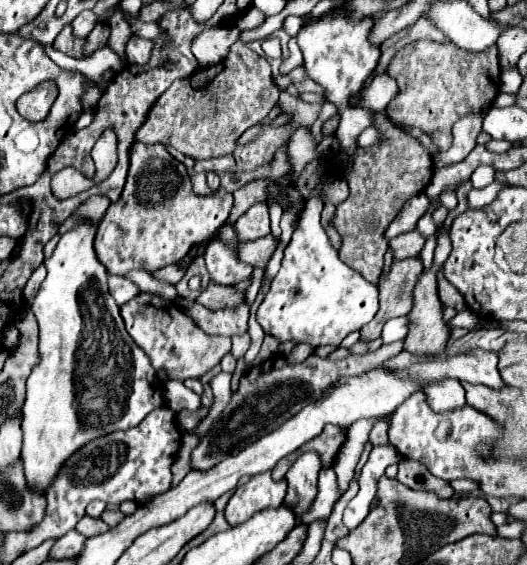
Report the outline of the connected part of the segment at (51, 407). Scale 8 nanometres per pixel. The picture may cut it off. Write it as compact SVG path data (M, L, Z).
M80 224L60 238L52 258L44 262L48 276L30 306L40 326L40 364L32 370L26 382L28 392L22 410L22 464L28 490L34 494L44 494L58 478L64 462L84 444L98 436L138 426L154 408L164 406L162 380L158 380L146 352L126 332L120 308L108 292L108 272L96 258L92 246L94 234L96 226Z

